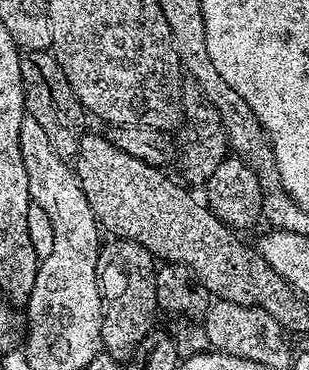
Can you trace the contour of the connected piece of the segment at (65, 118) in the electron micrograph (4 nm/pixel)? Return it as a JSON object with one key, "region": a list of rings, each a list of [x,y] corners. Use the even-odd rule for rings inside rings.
{"region":[[[50,51],[23,52],[21,62],[21,78],[23,79],[23,97],[27,103],[27,115],[32,116],[45,130],[49,138],[49,146],[57,155],[64,158],[74,157],[79,149],[79,140],[85,134],[83,128],[89,121],[88,113],[81,106],[77,94],[73,94],[73,86],[69,86],[67,75],[55,60]]]}

